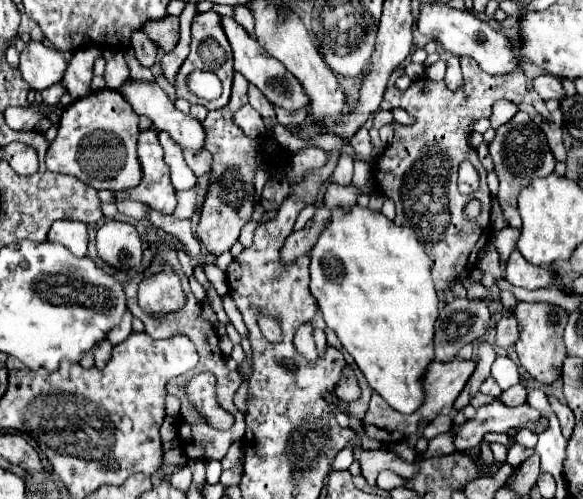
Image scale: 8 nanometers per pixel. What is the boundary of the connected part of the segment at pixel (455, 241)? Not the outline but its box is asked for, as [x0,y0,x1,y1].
[373,56,529,302]

